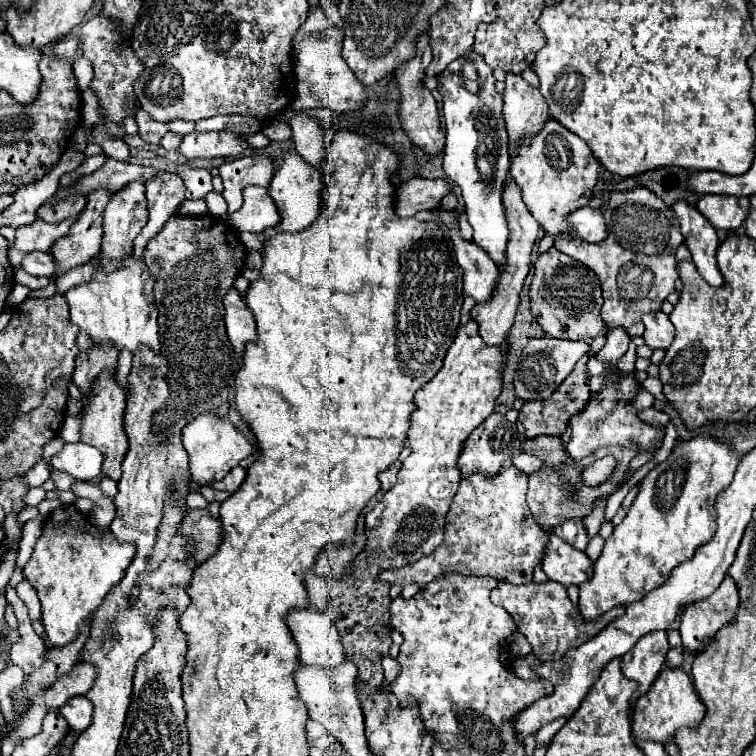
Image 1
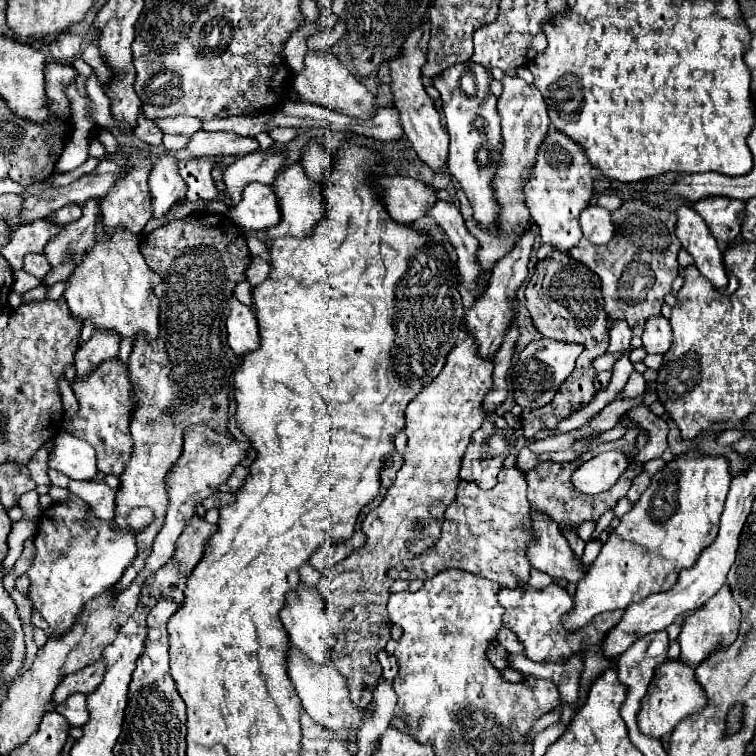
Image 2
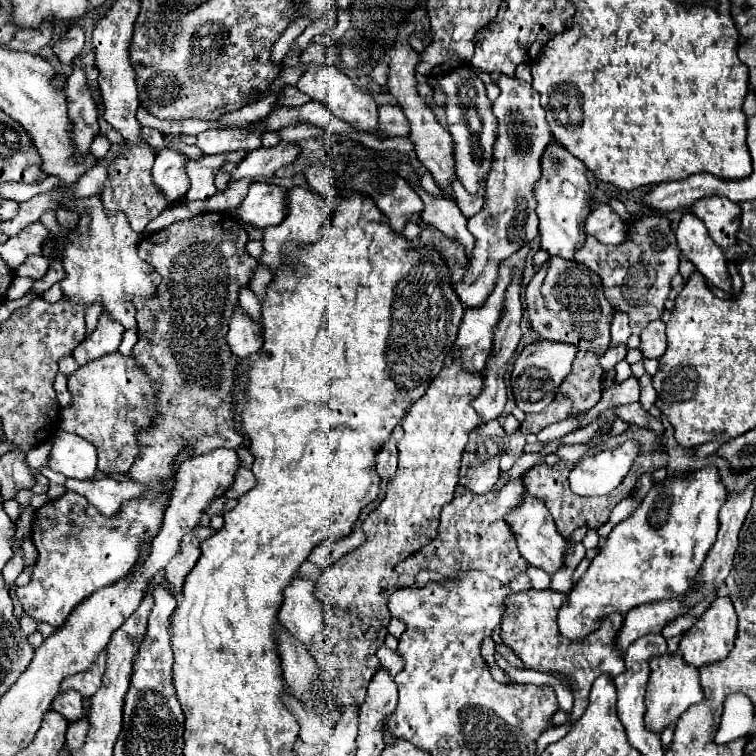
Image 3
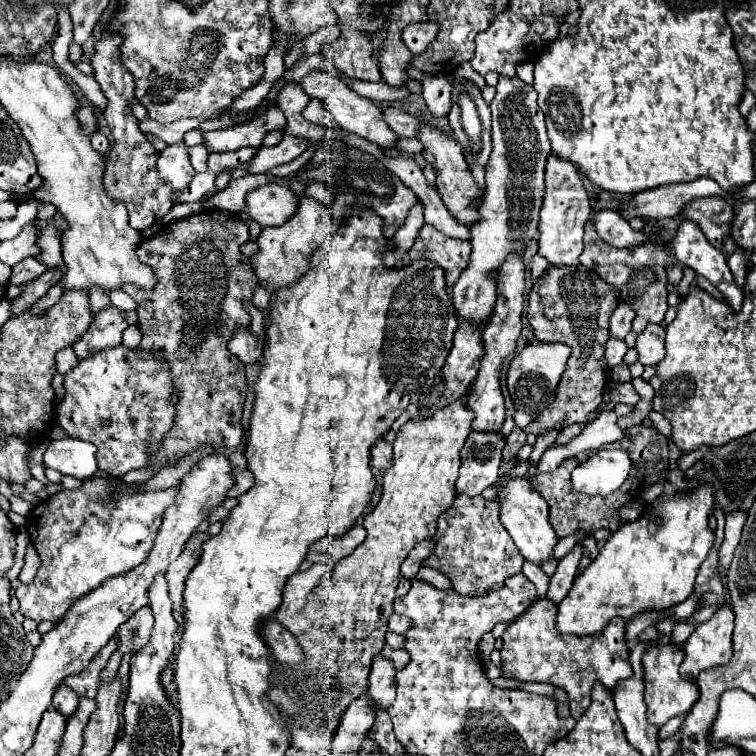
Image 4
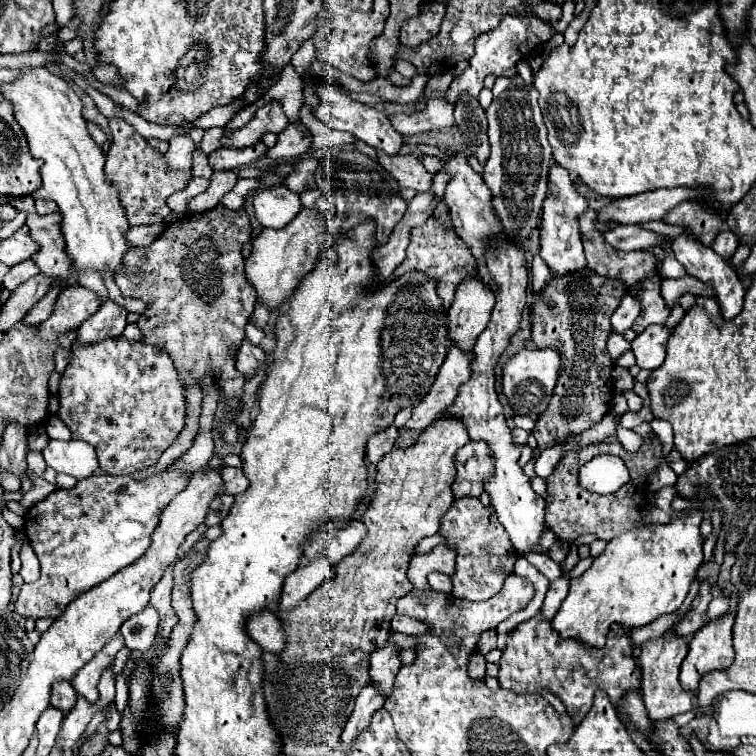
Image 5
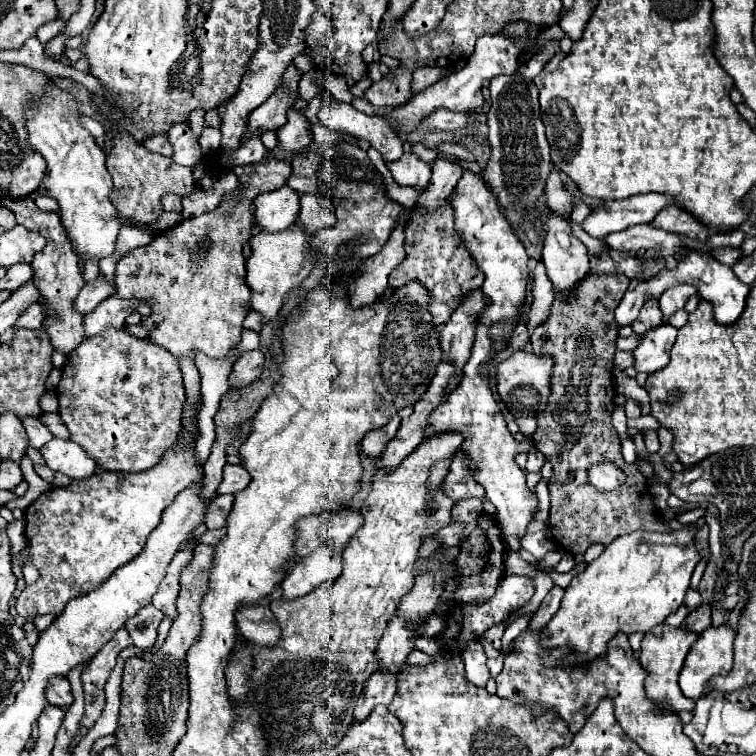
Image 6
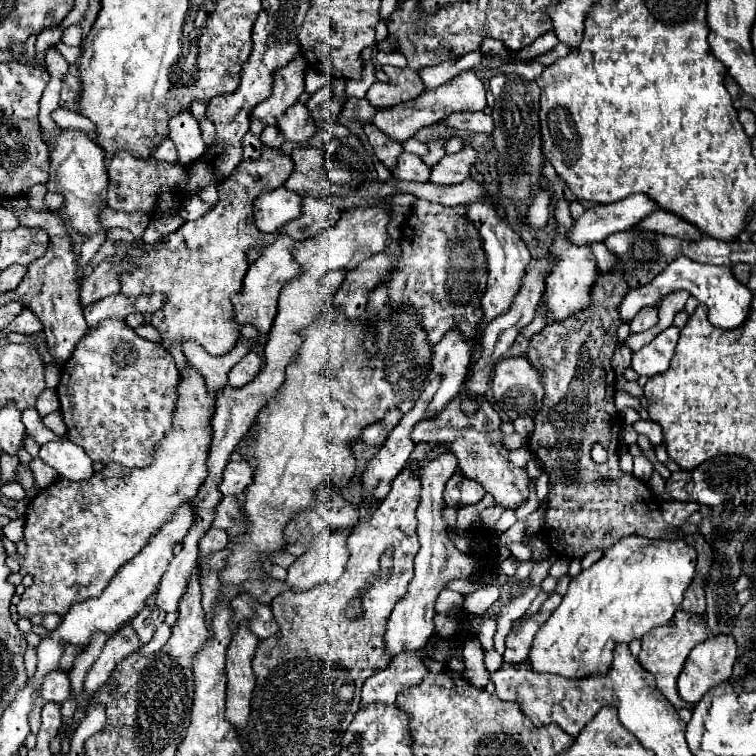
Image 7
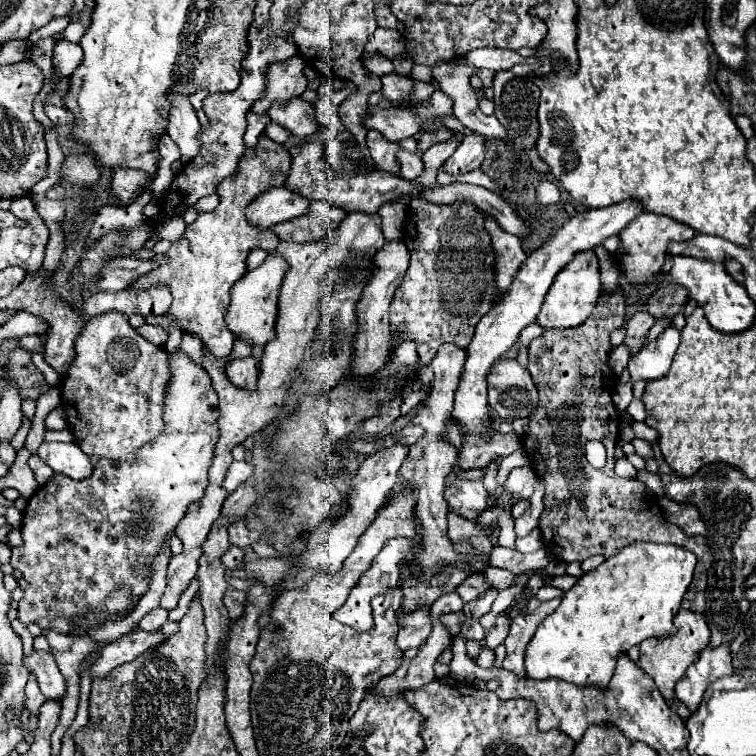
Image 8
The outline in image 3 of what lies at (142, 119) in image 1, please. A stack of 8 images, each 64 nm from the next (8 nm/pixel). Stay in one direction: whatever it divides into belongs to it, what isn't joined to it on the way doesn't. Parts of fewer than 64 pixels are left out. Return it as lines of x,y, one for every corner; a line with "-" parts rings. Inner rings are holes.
142,128
142,138
156,150
164,148
164,136
158,130
154,130
154,128

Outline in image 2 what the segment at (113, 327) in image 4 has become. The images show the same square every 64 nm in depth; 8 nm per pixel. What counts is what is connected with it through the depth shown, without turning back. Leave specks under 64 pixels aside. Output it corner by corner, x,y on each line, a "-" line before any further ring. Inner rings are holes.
98,330
74,354
76,374
84,376
86,372
90,372
100,362
104,362
108,358
116,358
118,356
118,344
120,344
120,334
116,330

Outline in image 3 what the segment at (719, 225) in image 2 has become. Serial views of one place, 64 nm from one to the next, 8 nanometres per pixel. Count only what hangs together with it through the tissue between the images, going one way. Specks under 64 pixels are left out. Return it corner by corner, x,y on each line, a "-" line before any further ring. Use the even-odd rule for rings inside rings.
710,196
694,202
688,208
690,214
694,214
698,220
704,222
708,228
710,238
716,246
722,250
736,244
736,232
738,232
738,214
740,206
722,198
722,196

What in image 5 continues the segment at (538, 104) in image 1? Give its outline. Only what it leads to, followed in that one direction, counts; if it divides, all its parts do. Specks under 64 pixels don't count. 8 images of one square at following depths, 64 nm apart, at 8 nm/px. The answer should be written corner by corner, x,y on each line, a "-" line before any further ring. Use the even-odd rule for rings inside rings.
518,74
512,78
500,76
500,78
496,78
496,82
492,86
492,94
494,94
494,100
492,100
490,108
486,110
488,140
490,140
492,152
484,164
482,178
494,194
492,204
494,204
494,210
496,210
500,222
504,224
506,234
510,234
510,238
514,238
514,242
522,244
522,240
538,226
542,202
548,192
548,172
552,166
552,148
546,140
546,126
542,122
542,112
538,106
538,90
532,84
526,84
-
474,278
474,280
466,280
458,286
456,290
456,300
452,304
452,308
448,310
448,340
458,346
464,352
470,352
474,348
474,342
478,338
478,334
486,328
488,320
490,320
490,312
494,308
494,294
490,292
488,286
482,286
482,280

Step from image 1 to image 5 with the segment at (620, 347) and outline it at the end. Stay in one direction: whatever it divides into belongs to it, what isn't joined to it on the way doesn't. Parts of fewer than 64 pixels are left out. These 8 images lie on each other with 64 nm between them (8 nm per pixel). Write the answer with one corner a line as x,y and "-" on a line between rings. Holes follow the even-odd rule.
624,294
620,306
612,314
612,328
614,328
614,332
622,334
624,330
632,328
634,320
638,318
638,314
640,314
640,300
634,298
632,294

